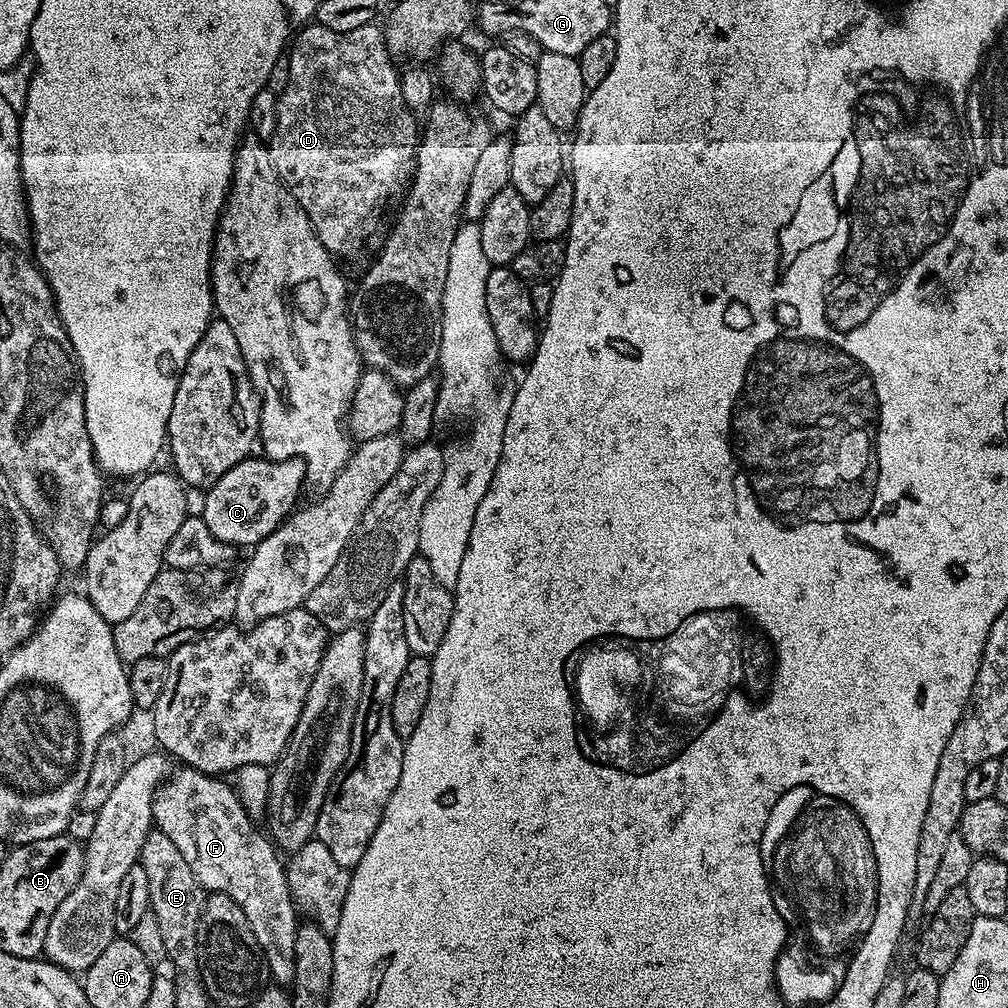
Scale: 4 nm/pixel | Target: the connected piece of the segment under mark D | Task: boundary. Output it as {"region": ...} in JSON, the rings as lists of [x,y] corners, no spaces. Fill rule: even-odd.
{"region":[[[315,22],[301,27],[297,31],[301,31],[297,36],[295,33],[290,44],[290,51],[286,56],[286,61],[289,64],[289,84],[284,92],[278,96],[276,102],[276,132],[270,141],[270,151],[274,166],[278,170],[278,178],[282,178],[282,182],[294,194],[294,198],[298,198],[298,202],[302,206],[302,210],[306,210],[306,214],[310,218],[322,246],[326,246],[326,250],[333,254],[355,250],[356,239],[360,236],[360,223],[367,216],[374,215],[376,208],[382,207],[387,202],[388,195],[396,188],[396,175],[400,172],[400,159],[404,156],[404,147],[413,139],[412,144],[418,136],[417,130],[415,132],[416,124],[412,121],[415,120],[413,113],[408,111],[404,101],[400,76],[398,71],[396,72],[395,66],[392,65],[391,61],[393,59],[390,57],[388,47],[384,43],[384,35],[381,29],[376,27],[375,23],[370,23],[366,26],[358,26],[358,30],[346,30],[345,32],[326,30],[326,26]]]}

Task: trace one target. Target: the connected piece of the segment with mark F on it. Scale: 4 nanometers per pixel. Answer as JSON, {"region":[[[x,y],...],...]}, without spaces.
{"region":[[[187,766],[177,767],[177,772],[173,771],[161,783],[160,787],[156,789],[155,796],[152,797],[152,818],[155,827],[162,834],[166,834],[166,838],[170,838],[170,842],[174,842],[174,846],[178,846],[178,850],[182,850],[182,858],[186,858],[186,866],[190,866],[190,870],[194,870],[194,878],[198,881],[205,890],[209,893],[221,892],[230,898],[234,898],[234,902],[238,902],[238,906],[242,906],[242,914],[246,914],[246,922],[250,922],[250,926],[254,930],[254,938],[258,938],[258,946],[262,946],[264,951],[264,963],[266,965],[266,972],[269,977],[272,976],[277,985],[288,986],[291,985],[294,978],[294,966],[296,965],[296,955],[294,954],[294,938],[296,937],[296,929],[298,927],[298,909],[292,902],[292,895],[288,889],[288,874],[286,871],[286,864],[278,855],[278,849],[271,839],[263,831],[256,829],[257,821],[249,817],[248,812],[242,806],[242,802],[236,797],[235,787],[231,783],[227,784],[227,779],[208,776],[205,772],[199,772]]]}

